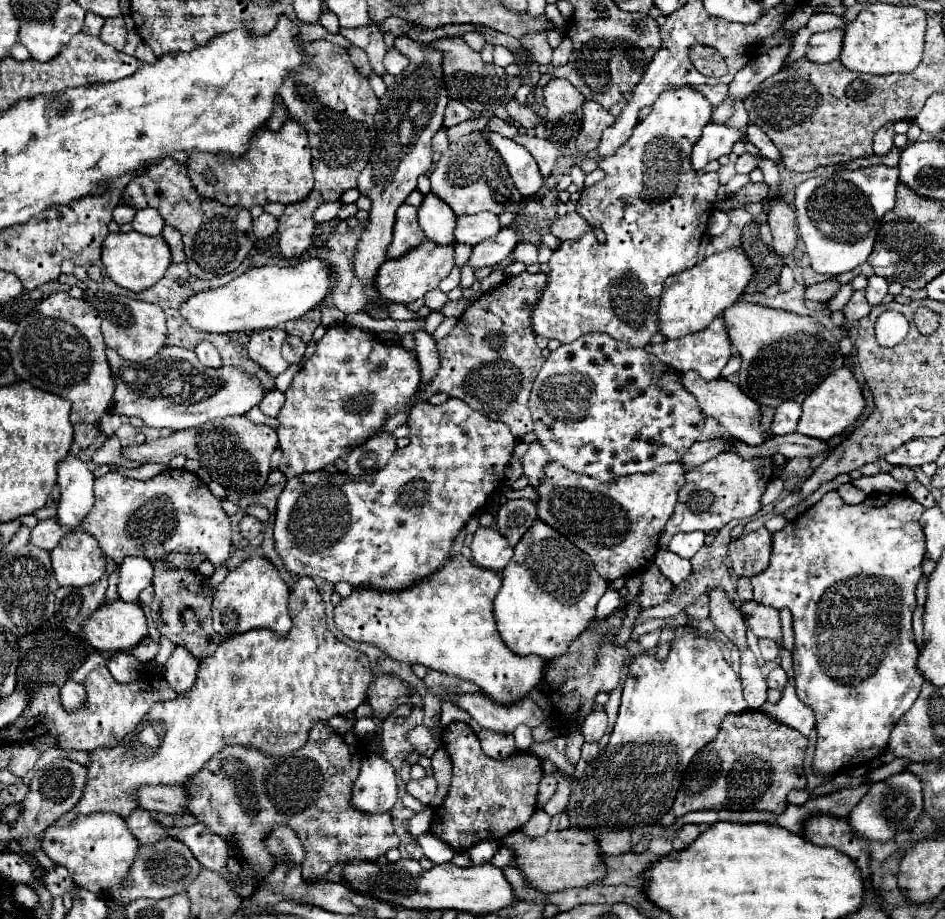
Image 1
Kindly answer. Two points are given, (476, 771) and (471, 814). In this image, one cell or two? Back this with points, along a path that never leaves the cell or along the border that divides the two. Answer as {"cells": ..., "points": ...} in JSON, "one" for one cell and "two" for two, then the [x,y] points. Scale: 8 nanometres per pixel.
{"cells":"one","points":[[486,800],[467,808]]}

